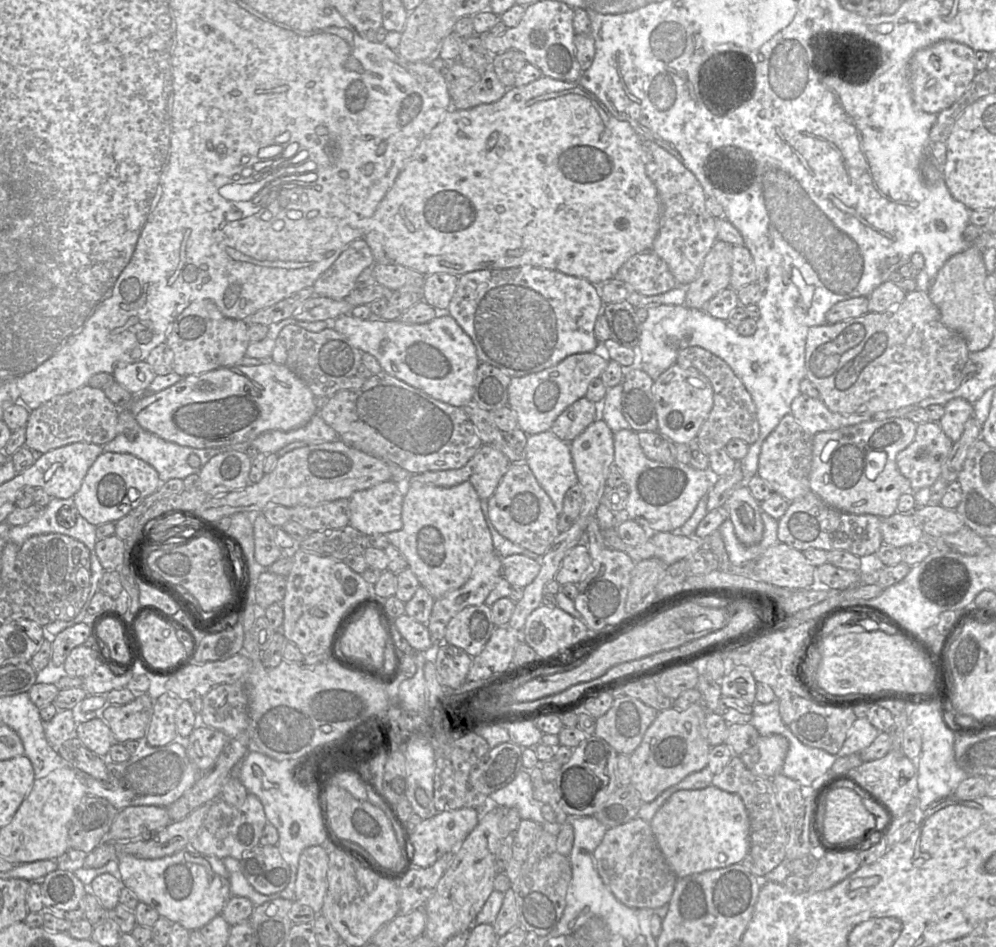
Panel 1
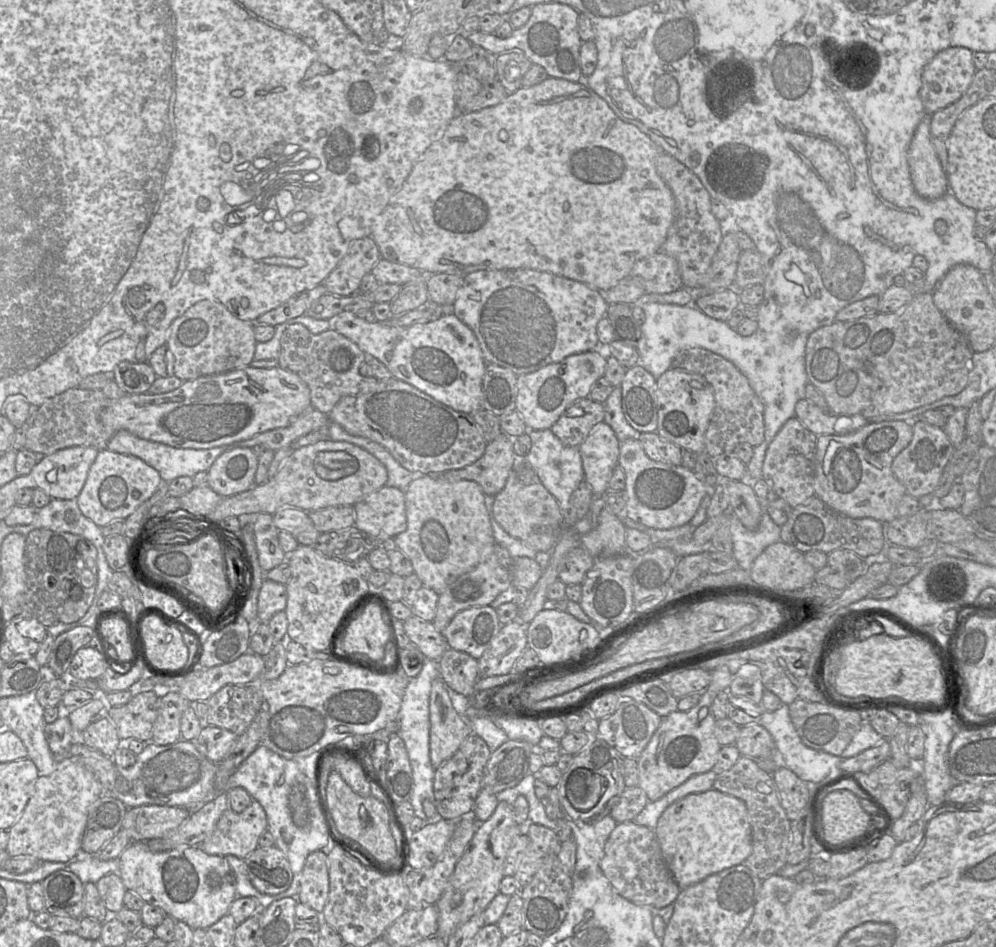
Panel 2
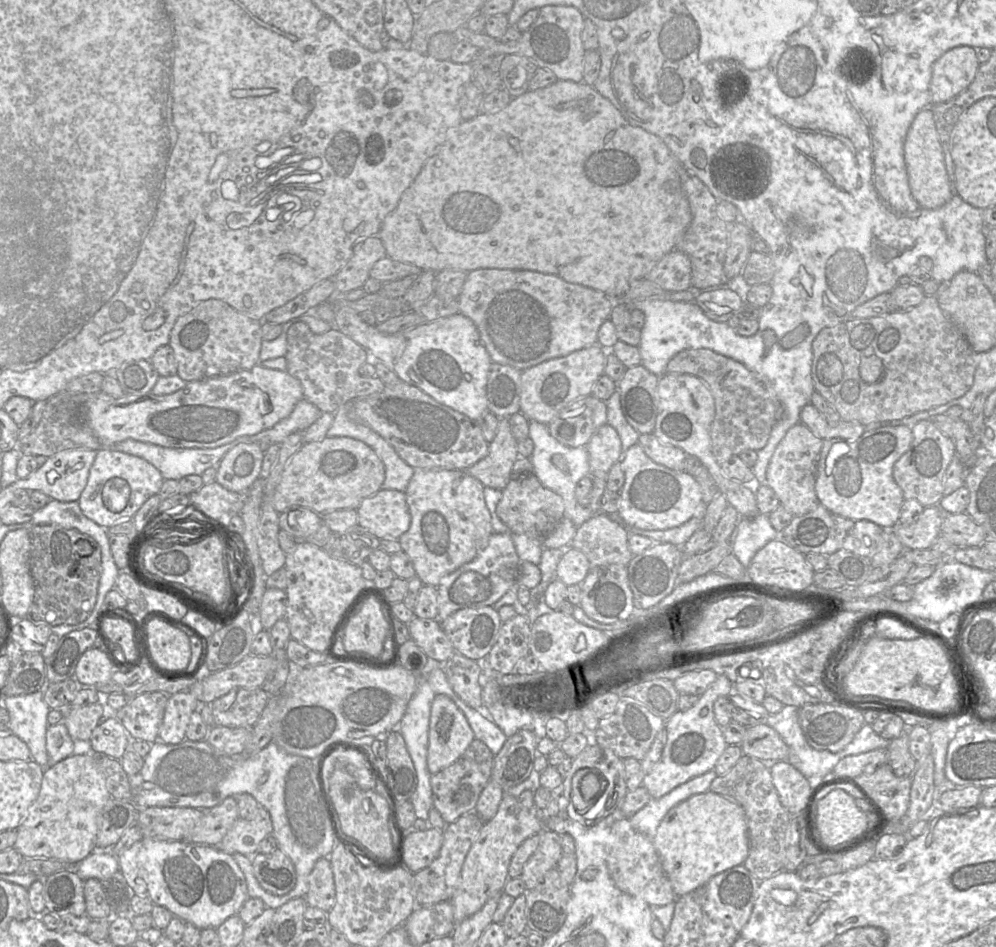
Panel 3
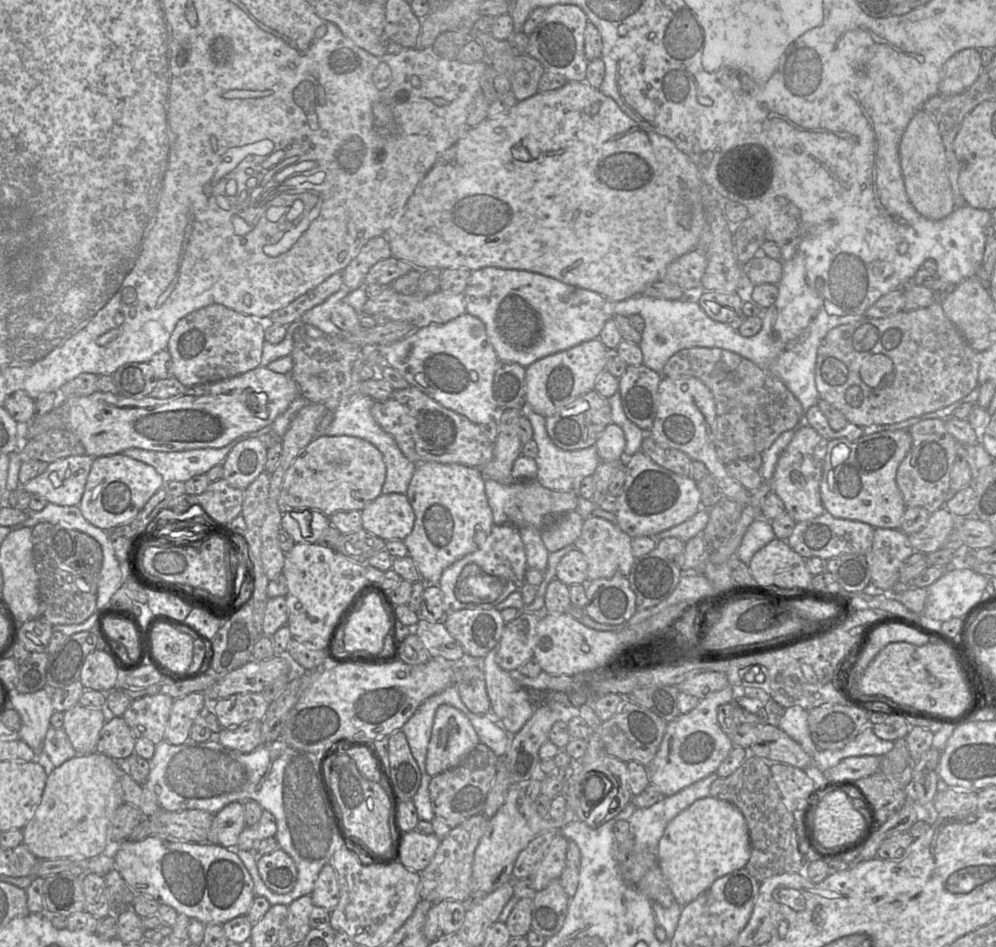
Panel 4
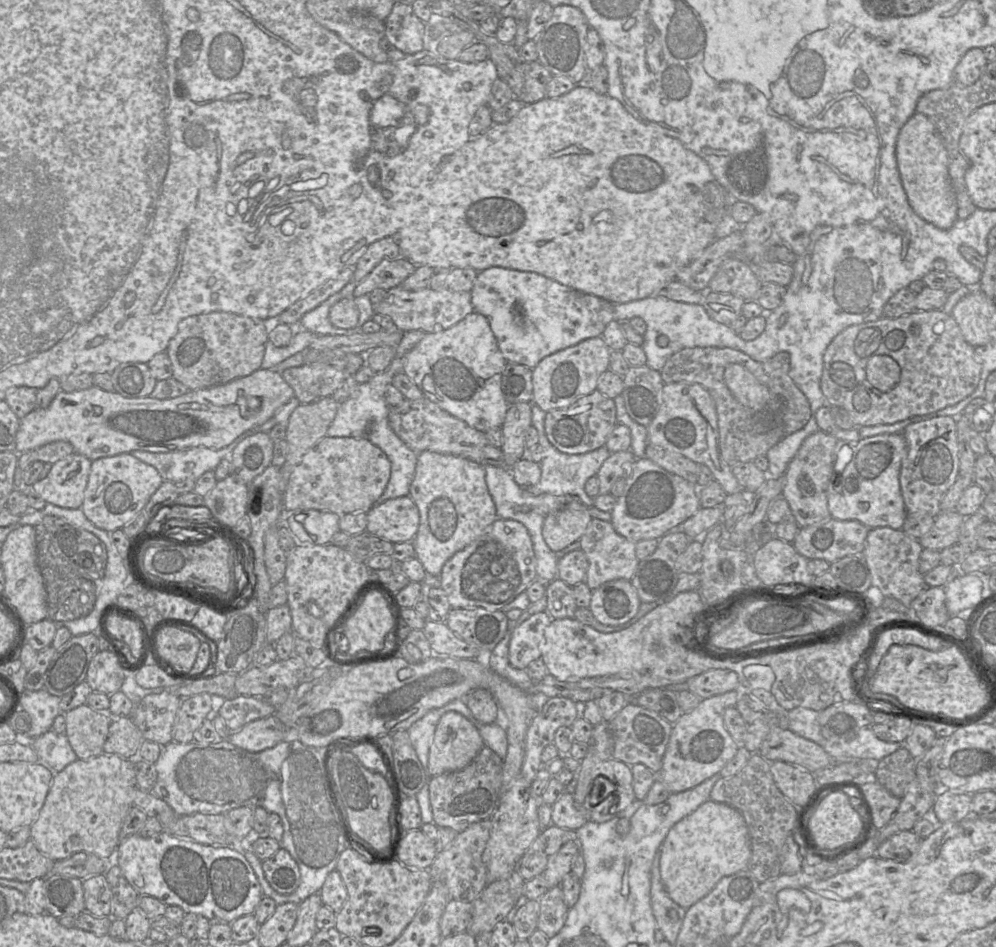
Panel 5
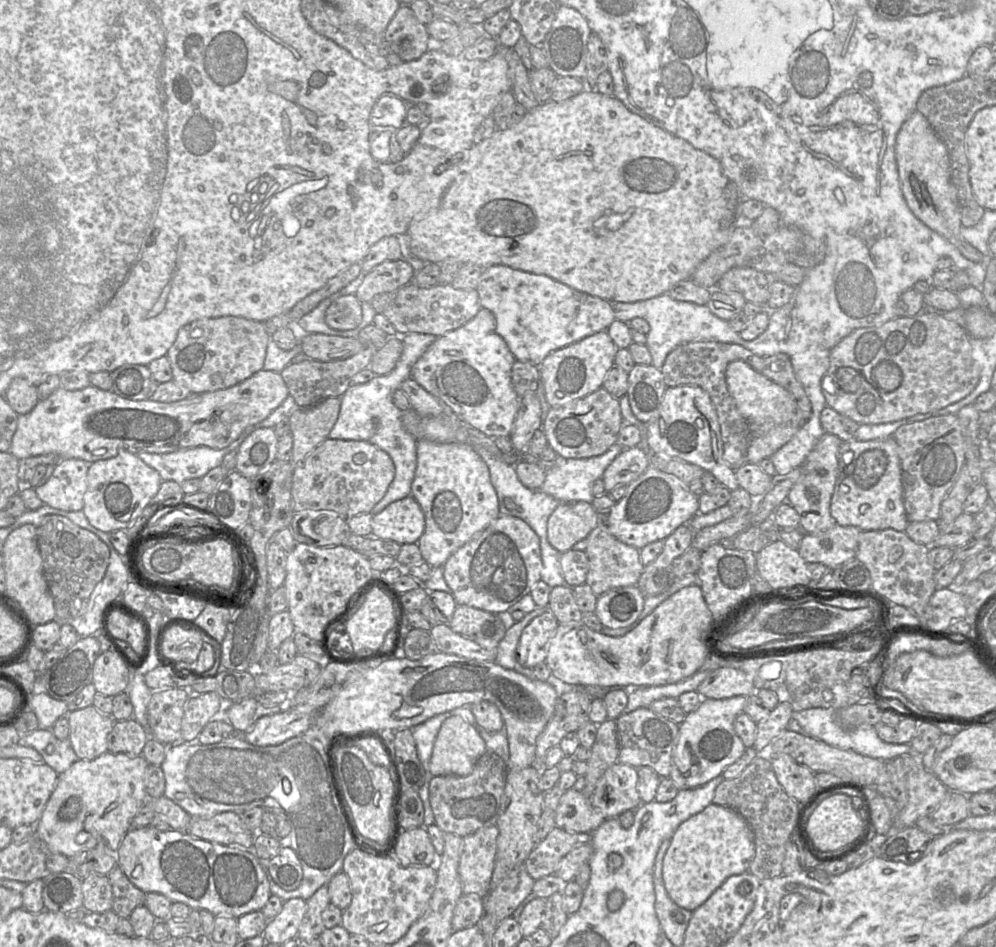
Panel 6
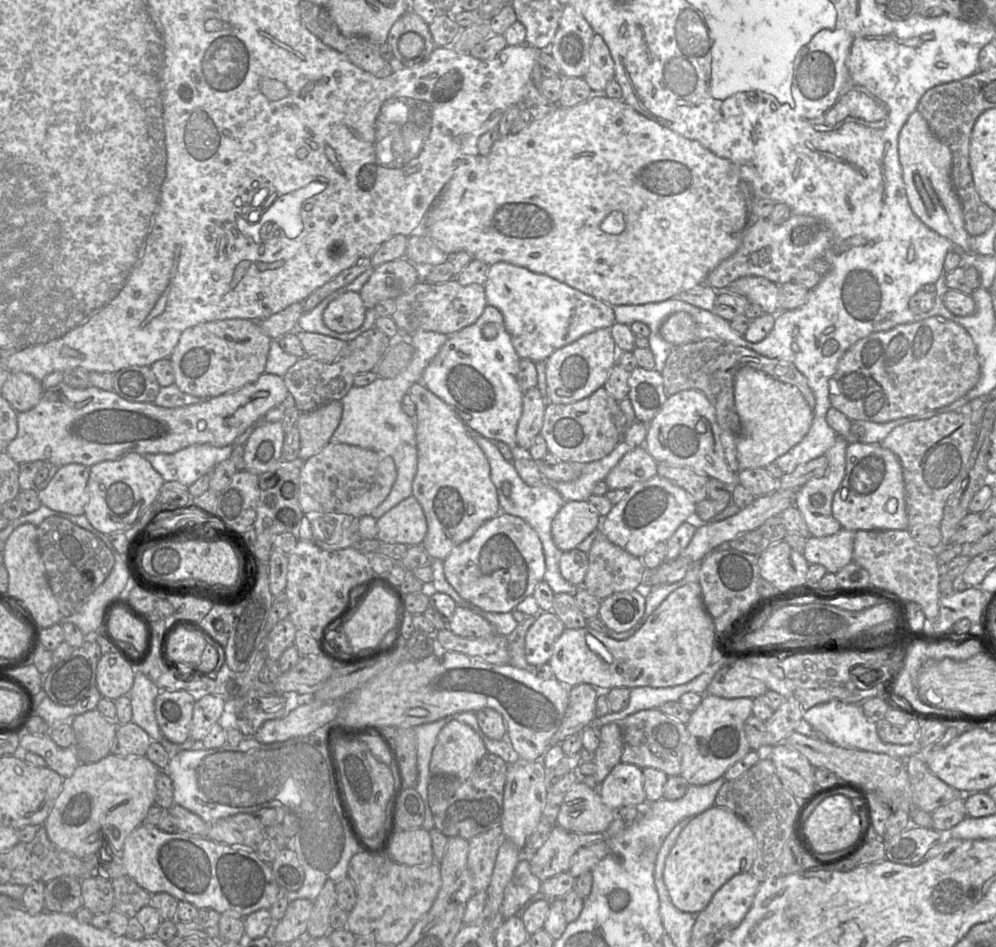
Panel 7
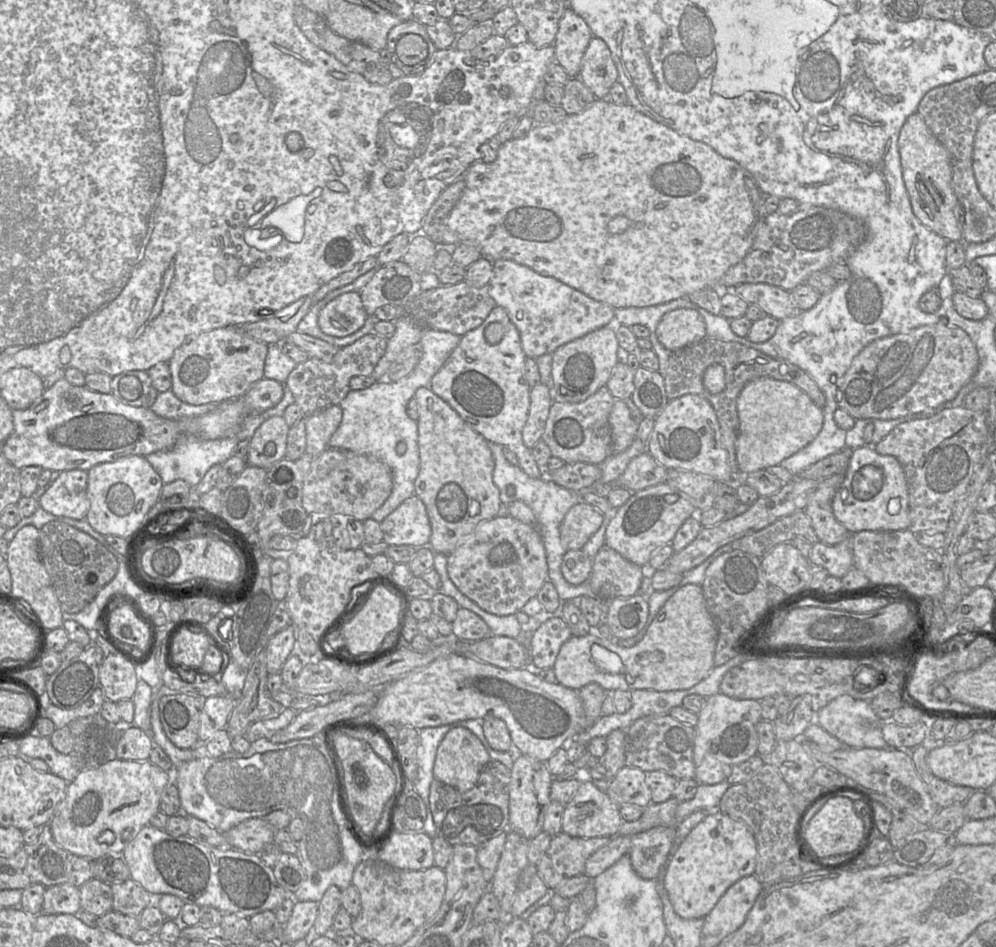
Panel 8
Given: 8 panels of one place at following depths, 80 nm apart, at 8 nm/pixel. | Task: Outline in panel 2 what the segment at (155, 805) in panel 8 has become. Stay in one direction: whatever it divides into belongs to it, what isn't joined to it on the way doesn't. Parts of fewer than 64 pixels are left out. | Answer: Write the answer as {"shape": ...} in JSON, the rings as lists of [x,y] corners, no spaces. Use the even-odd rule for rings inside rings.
{"shape":[[[59,757],[53,773],[39,776],[22,815],[8,830],[6,852],[11,858],[31,856],[40,861],[71,862],[81,849],[89,807],[101,795],[103,786],[90,768],[75,757]]]}

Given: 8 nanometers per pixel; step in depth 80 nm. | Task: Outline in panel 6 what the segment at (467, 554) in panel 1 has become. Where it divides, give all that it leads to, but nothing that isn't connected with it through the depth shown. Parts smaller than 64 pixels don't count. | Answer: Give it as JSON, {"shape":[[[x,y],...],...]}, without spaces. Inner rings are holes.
{"shape":[[[417,440],[417,468],[411,495],[425,516],[424,532],[417,544],[423,560],[431,567],[442,567],[451,554],[500,516],[488,466],[467,443]]]}

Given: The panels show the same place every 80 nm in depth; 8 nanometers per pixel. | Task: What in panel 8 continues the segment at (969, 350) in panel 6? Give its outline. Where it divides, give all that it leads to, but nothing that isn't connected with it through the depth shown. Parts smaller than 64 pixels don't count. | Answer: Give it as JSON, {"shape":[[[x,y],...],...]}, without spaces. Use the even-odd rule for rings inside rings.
{"shape":[[[941,318],[935,325],[921,326],[907,333],[876,339],[866,345],[842,379],[836,380],[838,407],[855,420],[892,420],[936,408],[949,402],[969,383],[979,366],[979,355],[970,336],[959,327],[948,327],[948,319]]]}

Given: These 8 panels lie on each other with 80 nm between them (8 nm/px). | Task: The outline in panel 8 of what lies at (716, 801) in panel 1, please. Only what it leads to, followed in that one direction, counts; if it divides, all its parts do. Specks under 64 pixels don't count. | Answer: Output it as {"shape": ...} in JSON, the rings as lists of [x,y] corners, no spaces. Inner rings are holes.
{"shape":[[[722,811],[710,813],[683,840],[669,858],[662,875],[662,887],[667,893],[675,912],[684,919],[704,918],[714,908],[726,890],[739,879],[754,875],[757,842],[747,825]]]}

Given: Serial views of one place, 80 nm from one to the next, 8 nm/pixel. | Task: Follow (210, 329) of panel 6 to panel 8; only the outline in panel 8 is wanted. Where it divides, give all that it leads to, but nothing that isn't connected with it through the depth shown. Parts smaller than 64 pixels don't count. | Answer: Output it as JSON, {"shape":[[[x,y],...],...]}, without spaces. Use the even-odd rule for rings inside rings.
{"shape":[[[238,326],[202,332],[186,340],[167,362],[172,376],[171,390],[177,398],[193,405],[239,397],[264,378],[267,353],[266,343],[244,335]]]}

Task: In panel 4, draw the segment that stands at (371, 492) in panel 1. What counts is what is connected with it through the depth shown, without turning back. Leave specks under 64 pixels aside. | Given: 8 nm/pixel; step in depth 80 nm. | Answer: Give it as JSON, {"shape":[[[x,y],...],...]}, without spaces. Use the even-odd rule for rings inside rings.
{"shape":[[[381,493],[361,510],[362,528],[383,539],[404,540],[412,531],[415,514],[406,496]]]}

